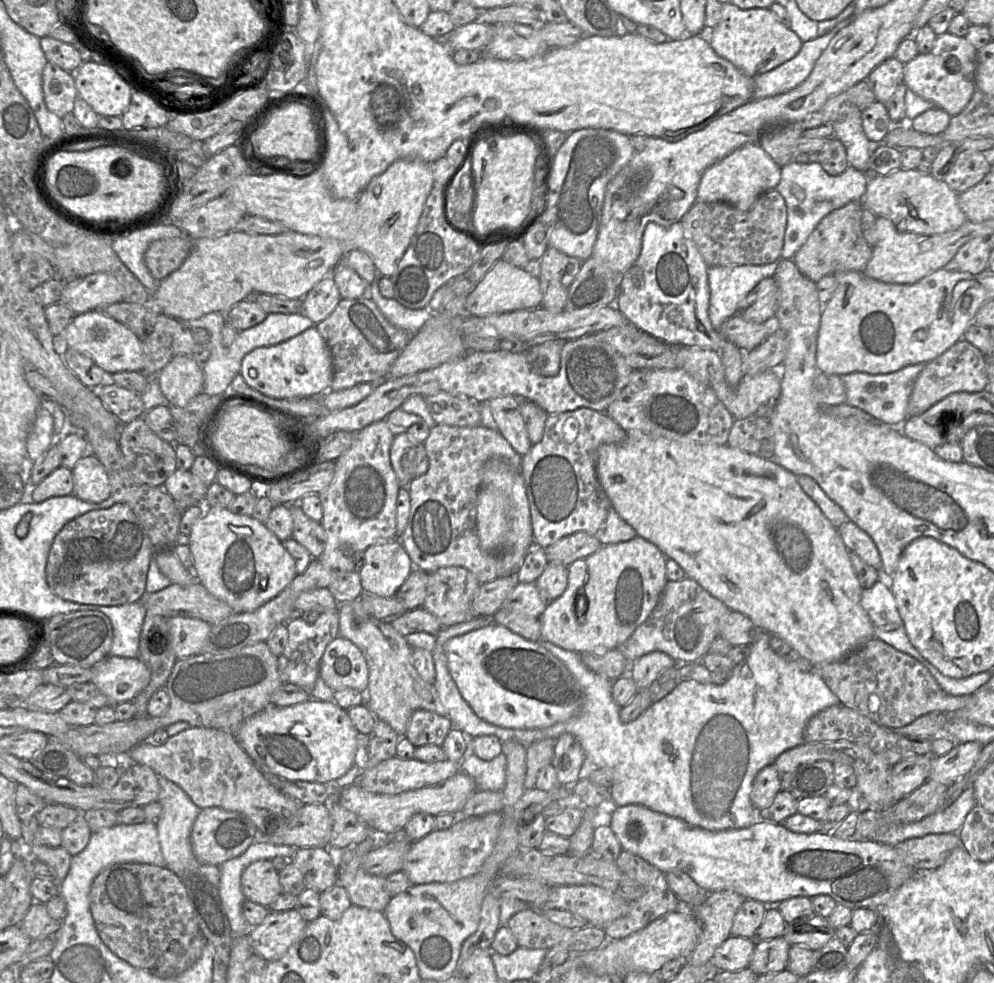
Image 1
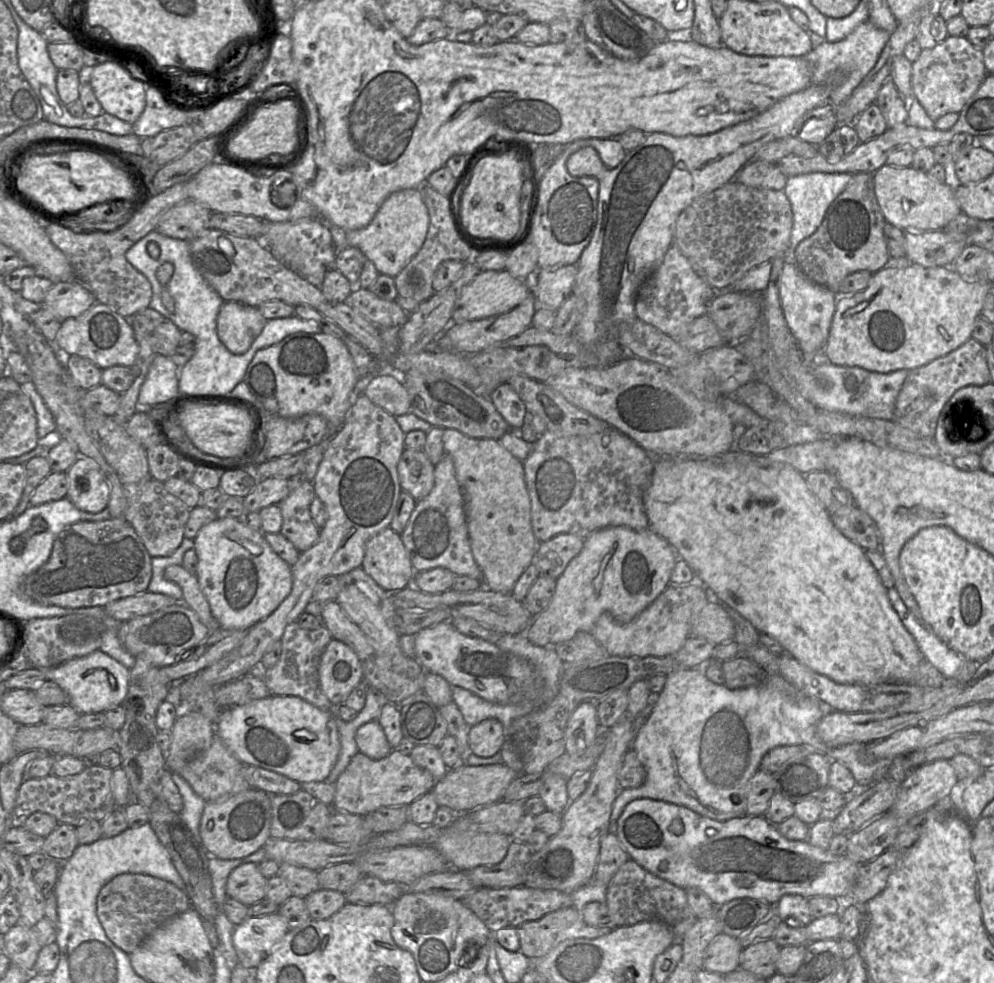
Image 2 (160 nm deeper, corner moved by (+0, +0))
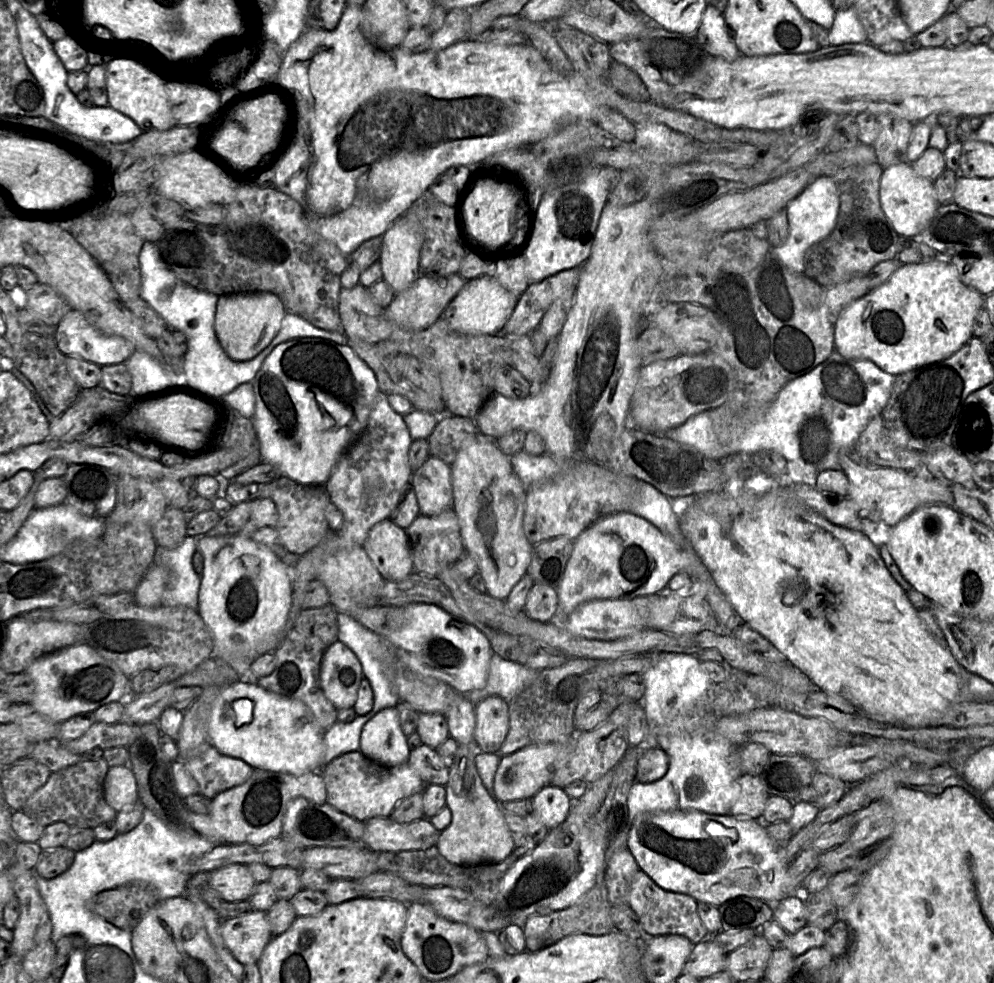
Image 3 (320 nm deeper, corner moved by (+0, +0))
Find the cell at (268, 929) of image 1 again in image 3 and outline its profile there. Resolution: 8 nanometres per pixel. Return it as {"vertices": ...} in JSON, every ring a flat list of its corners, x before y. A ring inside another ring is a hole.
{"vertices":[[250,911,222,921,221,935,233,957,243,966,257,964,273,939,267,912]]}

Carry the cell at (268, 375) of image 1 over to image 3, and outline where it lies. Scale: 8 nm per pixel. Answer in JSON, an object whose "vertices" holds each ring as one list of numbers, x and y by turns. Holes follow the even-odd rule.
{"vertices":[[301,337,278,344,266,357,252,380,255,395,254,427,257,433,262,462,276,467,282,476,304,485,325,485,343,452,365,430,373,404,380,392,373,370,348,345,319,337]]}

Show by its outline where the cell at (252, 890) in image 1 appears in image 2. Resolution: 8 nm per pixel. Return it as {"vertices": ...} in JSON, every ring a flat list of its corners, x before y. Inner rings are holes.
{"vertices":[[243,863,229,875,227,896,251,906,266,898,267,881,256,863]]}

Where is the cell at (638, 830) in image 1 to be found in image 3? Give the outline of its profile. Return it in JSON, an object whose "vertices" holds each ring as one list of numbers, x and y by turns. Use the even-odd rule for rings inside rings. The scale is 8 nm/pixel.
{"vertices":[[696,810,644,812,632,822,626,846,639,869,660,887,716,907,738,896,760,898,776,904,790,895,799,894,793,892,793,880,784,862,782,848,775,844,765,826,751,818,712,815]]}

